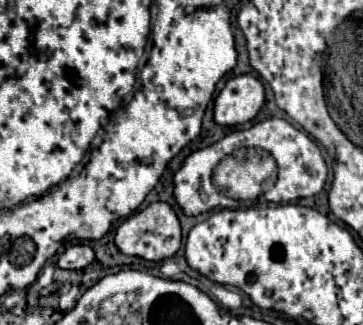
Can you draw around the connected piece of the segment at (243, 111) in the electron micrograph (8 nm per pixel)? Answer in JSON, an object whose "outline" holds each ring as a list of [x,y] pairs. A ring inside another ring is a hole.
{"outline":[[[241,74],[227,80],[225,88],[215,98],[213,118],[221,126],[243,124],[253,120],[263,104],[265,104],[263,84],[251,74]]]}

